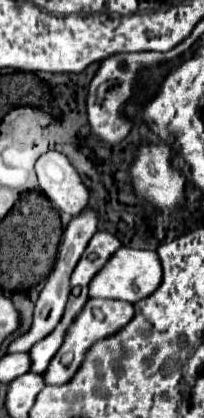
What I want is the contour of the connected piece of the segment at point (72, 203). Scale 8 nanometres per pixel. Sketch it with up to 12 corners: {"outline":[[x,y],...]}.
{"outline":[[62,152],[38,158],[42,190],[62,212],[78,216],[88,188]]}

